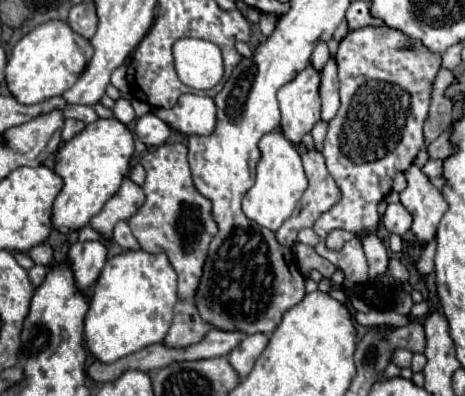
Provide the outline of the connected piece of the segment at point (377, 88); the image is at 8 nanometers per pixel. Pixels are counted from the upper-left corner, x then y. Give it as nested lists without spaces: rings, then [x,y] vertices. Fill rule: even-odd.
[[[357,28],[351,30],[339,44],[337,52],[341,108],[329,122],[323,158],[329,174],[341,188],[341,202],[325,212],[313,226],[319,234],[315,252],[345,274],[345,286],[363,284],[367,276],[367,260],[357,238],[347,240],[341,250],[327,248],[325,240],[331,230],[371,230],[377,232],[377,204],[391,192],[397,172],[405,172],[419,150],[425,150],[423,122],[431,104],[433,80],[441,68],[441,56],[429,52],[421,42],[407,38],[391,28]]]

